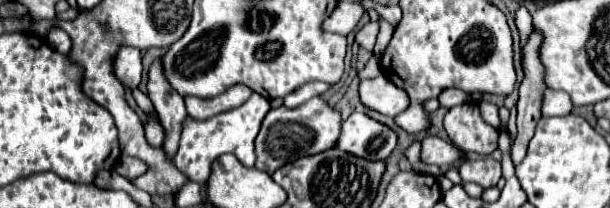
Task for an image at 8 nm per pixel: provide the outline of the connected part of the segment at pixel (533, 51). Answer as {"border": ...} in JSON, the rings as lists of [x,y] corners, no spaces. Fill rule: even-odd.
{"border":[[[533,27],[533,31],[531,31],[529,37],[527,37],[527,43],[523,45],[523,71],[525,71],[525,79],[523,79],[523,83],[521,83],[521,87],[519,87],[519,103],[517,103],[517,137],[515,137],[513,149],[511,149],[513,165],[519,165],[519,163],[523,161],[523,155],[525,155],[525,151],[527,151],[527,143],[531,141],[531,135],[535,133],[535,125],[537,125],[537,121],[541,119],[543,93],[545,93],[547,85],[543,83],[543,63],[539,63],[539,43],[543,43],[543,35],[539,35],[539,31],[535,31],[535,27]]]}

